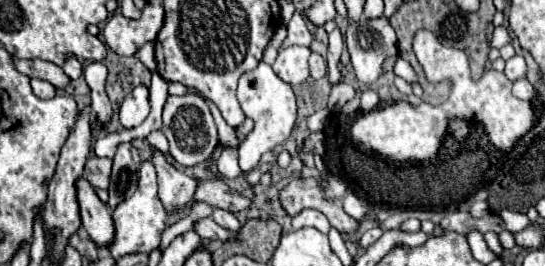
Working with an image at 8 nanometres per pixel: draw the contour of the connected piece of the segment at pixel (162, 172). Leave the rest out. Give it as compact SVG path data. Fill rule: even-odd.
M152 149L152 163L158 171L158 197L166 209L166 213L182 211L188 203L192 203L192 195L196 191L196 181L174 165L170 165L164 155Z

